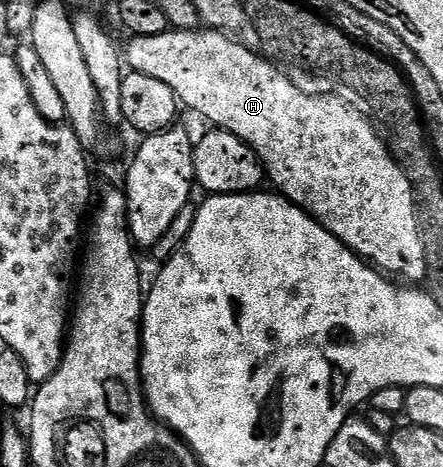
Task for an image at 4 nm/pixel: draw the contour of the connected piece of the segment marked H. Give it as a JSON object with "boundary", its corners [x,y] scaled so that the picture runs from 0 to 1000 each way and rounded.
{"boundary":[[[384,60],[359,77],[300,77],[289,86],[291,101],[278,107],[280,139],[298,154],[323,154],[323,163],[368,171],[368,180],[395,197],[415,233],[420,227],[449,251],[465,253],[474,272],[540,291],[540,300],[576,325],[598,362],[600,383],[609,392],[616,388],[614,405],[632,422],[693,452],[747,497],[747,505],[783,522],[783,531],[871,589],[914,608],[959,604],[959,533],[950,520],[932,398],[919,385],[914,362],[887,340],[871,298],[831,251],[824,255],[770,210],[749,210],[743,201],[686,201],[641,158],[646,152],[632,139],[578,107],[560,107],[533,81],[497,64]]]}

